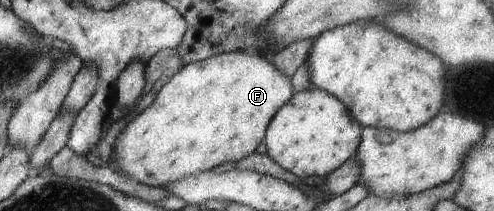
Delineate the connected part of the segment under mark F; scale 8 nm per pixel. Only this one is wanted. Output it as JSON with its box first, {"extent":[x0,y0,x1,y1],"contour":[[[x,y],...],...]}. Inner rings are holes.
{"extent":[108,51,294,187],"contour":[[[241,51],[241,52],[224,52],[221,54],[213,55],[208,59],[201,60],[200,62],[190,62],[184,64],[183,67],[175,74],[172,75],[154,95],[152,102],[143,108],[133,119],[125,125],[125,128],[118,133],[112,143],[112,153],[114,154],[114,162],[108,167],[117,173],[123,174],[149,187],[164,187],[169,183],[183,179],[185,176],[191,174],[195,175],[199,172],[211,170],[212,167],[217,167],[225,161],[231,163],[239,161],[246,155],[253,154],[257,145],[261,143],[264,138],[264,133],[269,123],[269,120],[275,115],[275,112],[284,103],[289,101],[289,98],[294,94],[291,89],[290,78],[285,77],[278,69],[275,69],[269,63],[267,56],[255,51]]]}

